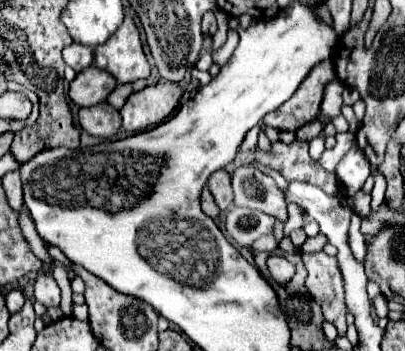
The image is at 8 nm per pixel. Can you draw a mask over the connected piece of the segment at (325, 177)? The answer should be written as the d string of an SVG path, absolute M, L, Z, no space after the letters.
M293 140L291 144L273 142L271 152L263 152L257 148L255 160L281 172L283 178L289 182L303 180L319 186L327 194L339 194L339 184L335 180L335 174L325 172L321 164L311 160L309 144L303 140Z

